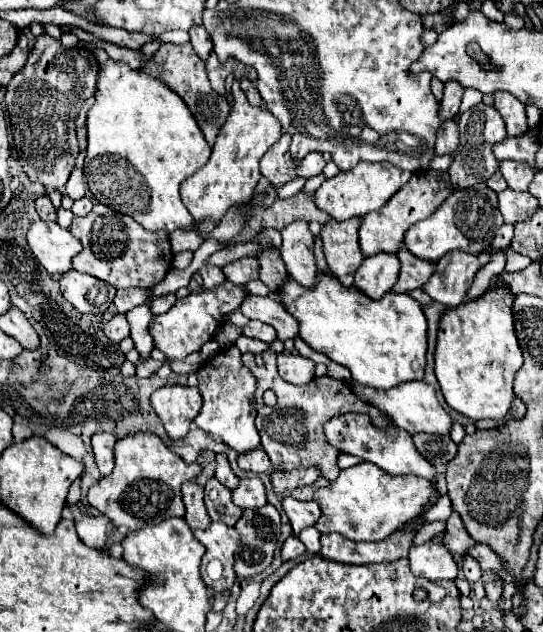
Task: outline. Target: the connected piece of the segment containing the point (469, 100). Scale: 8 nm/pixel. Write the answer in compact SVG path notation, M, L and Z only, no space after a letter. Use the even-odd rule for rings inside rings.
M466 88L462 97L462 106L460 106L460 112L458 114L462 114L462 112L466 112L466 110L470 110L476 104L479 104L482 101L482 97L483 94L478 90Z

